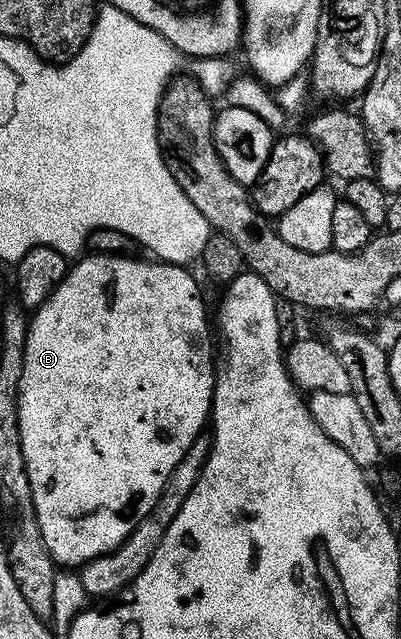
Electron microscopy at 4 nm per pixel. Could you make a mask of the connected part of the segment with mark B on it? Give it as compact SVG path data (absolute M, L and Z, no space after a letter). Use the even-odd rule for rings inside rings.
M83 254L77 260L78 263L67 270L66 276L60 281L60 285L56 285L56 289L51 295L44 300L38 308L29 316L28 330L26 332L26 344L24 345L24 369L20 373L20 389L18 390L18 420L20 421L20 437L22 438L22 448L24 449L24 465L28 473L28 481L32 485L32 501L34 502L34 516L40 525L40 533L44 537L44 545L48 545L48 553L54 558L55 564L61 565L63 568L74 567L81 568L83 563L90 559L94 559L98 555L109 555L122 542L134 532L134 526L138 524L144 517L148 517L148 513L156 505L156 501L160 497L160 493L166 490L166 482L172 473L172 469L176 469L176 465L180 465L180 461L184 457L184 453L188 453L190 446L196 441L198 435L203 434L204 428L207 426L208 420L212 415L212 404L214 402L214 380L216 378L216 359L214 363L214 351L210 348L210 327L206 324L206 307L202 304L202 295L198 292L198 283L189 275L187 268L182 265L172 263L164 263L161 261L151 261L146 259L129 259L126 255L89 255Z

